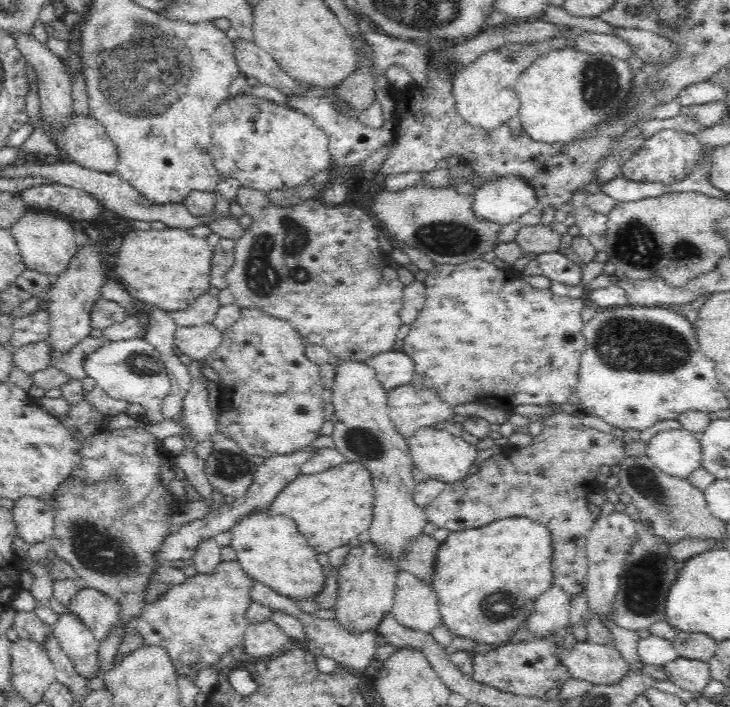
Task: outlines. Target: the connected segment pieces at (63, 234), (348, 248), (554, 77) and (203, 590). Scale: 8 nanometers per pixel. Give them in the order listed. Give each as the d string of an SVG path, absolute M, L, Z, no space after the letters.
M39 210L37 213L27 212L11 227L11 234L18 244L18 249L26 269L42 272L58 277L68 269L70 262L77 254L76 234L73 222L68 216L52 216L52 211Z
M248 187L239 190L236 202L246 215L250 215L254 223L250 229L236 241L234 267L227 273L227 288L234 295L235 303L242 308L261 308L266 314L276 316L280 320L287 320L299 332L305 344L318 344L324 346L337 360L354 360L367 362L372 356L382 352L392 351L397 340L396 332L402 327L400 311L403 305L404 290L406 286L399 280L397 270L394 270L388 260L388 255L381 251L378 241L381 230L376 220L367 210L354 206L324 205L319 198L308 199L294 207L282 207L272 205L268 200L267 193Z
M565 47L538 57L520 76L514 90L521 102L519 119L525 133L538 142L568 144L574 140L588 140L596 133L596 126L624 114L626 100L632 88L632 69L628 61L609 54L582 52Z
M220 561L211 573L187 576L182 584L171 586L130 622L129 631L142 635L142 645L152 644L168 652L177 676L196 678L204 668L219 662L232 648L243 644L249 622L245 614L253 601L250 597L254 579L237 561Z

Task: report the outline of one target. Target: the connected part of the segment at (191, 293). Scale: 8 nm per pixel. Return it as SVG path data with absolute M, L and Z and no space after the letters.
M165 228L164 230L132 230L126 234L122 246L117 252L112 276L114 280L124 286L130 297L138 304L150 303L167 312L184 310L188 308L196 298L204 295L211 287L211 266L213 248L208 245L207 238L196 238L186 229Z

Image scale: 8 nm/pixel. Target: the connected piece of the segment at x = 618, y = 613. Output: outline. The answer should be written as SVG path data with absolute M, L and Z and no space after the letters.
M637 520L636 538L631 546L630 554L625 560L619 588L612 604L613 622L626 630L647 629L648 626L665 619L666 600L678 570L683 564L670 555L670 546L666 539L656 537L654 531L646 523Z

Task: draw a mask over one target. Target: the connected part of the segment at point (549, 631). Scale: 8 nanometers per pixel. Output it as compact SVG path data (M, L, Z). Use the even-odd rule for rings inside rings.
M557 584L537 596L533 611L526 617L523 628L531 631L532 637L544 638L561 632L570 625L572 595Z

